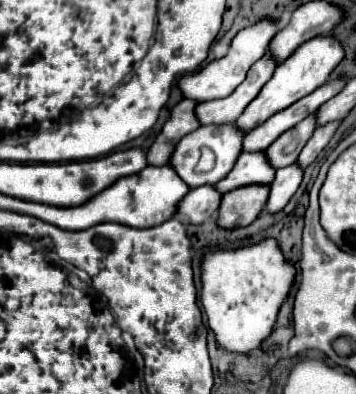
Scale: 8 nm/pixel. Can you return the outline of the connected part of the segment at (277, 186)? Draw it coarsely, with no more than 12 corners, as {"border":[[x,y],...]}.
{"border":[[277,169],[265,211],[279,213],[297,191],[303,171]]}

